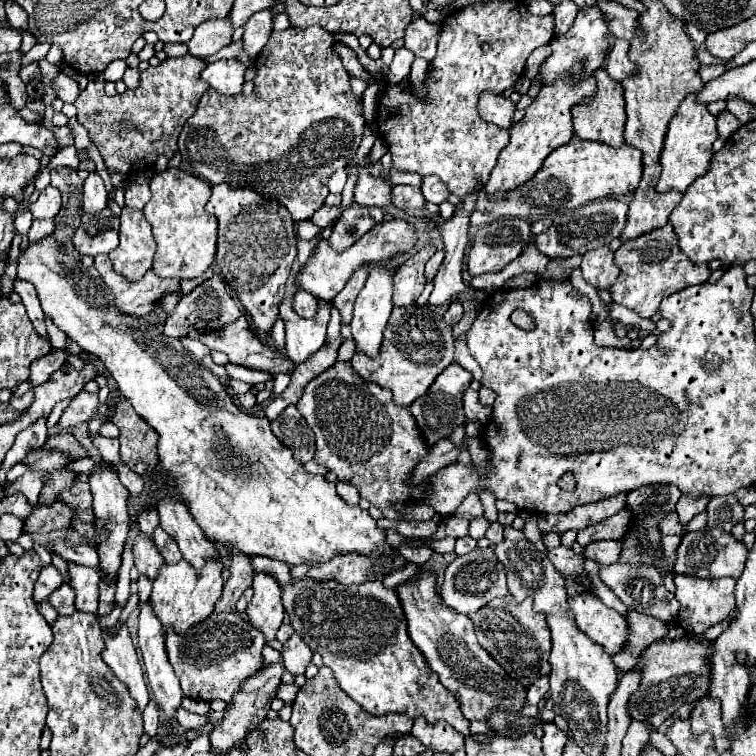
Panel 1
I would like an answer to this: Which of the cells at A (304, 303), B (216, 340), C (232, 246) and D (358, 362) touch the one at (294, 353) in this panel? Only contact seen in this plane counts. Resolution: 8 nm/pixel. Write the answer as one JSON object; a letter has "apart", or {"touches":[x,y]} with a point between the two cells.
{"A":{"touches":[302,316]},"B":{"touches":[287,357]},"C":{"touches":[279,307]},"D":"apart"}

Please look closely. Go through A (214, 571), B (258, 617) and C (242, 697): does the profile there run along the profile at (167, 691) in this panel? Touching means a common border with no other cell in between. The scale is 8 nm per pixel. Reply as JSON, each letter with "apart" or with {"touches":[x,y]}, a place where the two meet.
{"A":{"touches":[157,617]},"B":"apart","C":"apart"}

